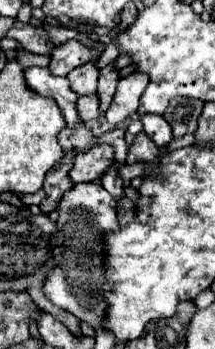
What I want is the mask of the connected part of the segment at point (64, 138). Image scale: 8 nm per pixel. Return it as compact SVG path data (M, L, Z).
M84 123L78 127L64 127L58 135L58 141L62 143L62 147L66 151L70 151L72 147L86 147L94 141L94 133L90 131L90 127L86 127Z

